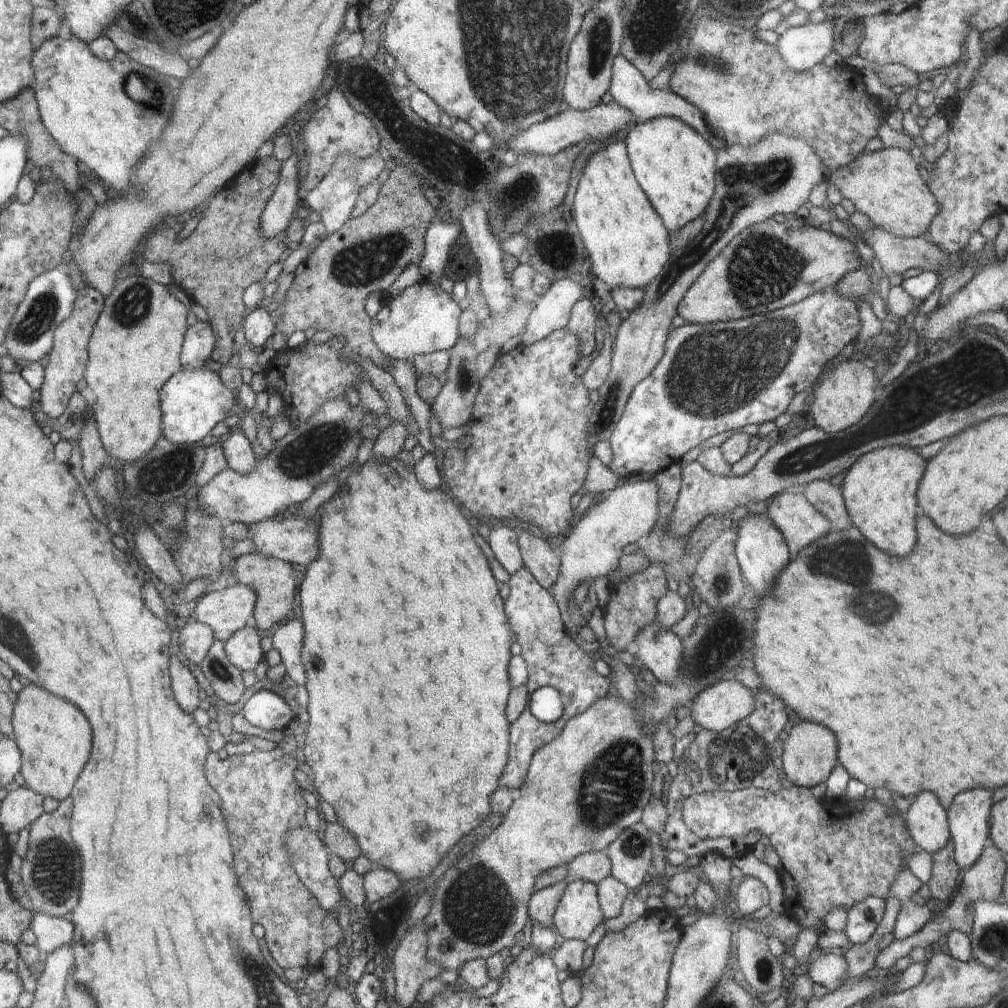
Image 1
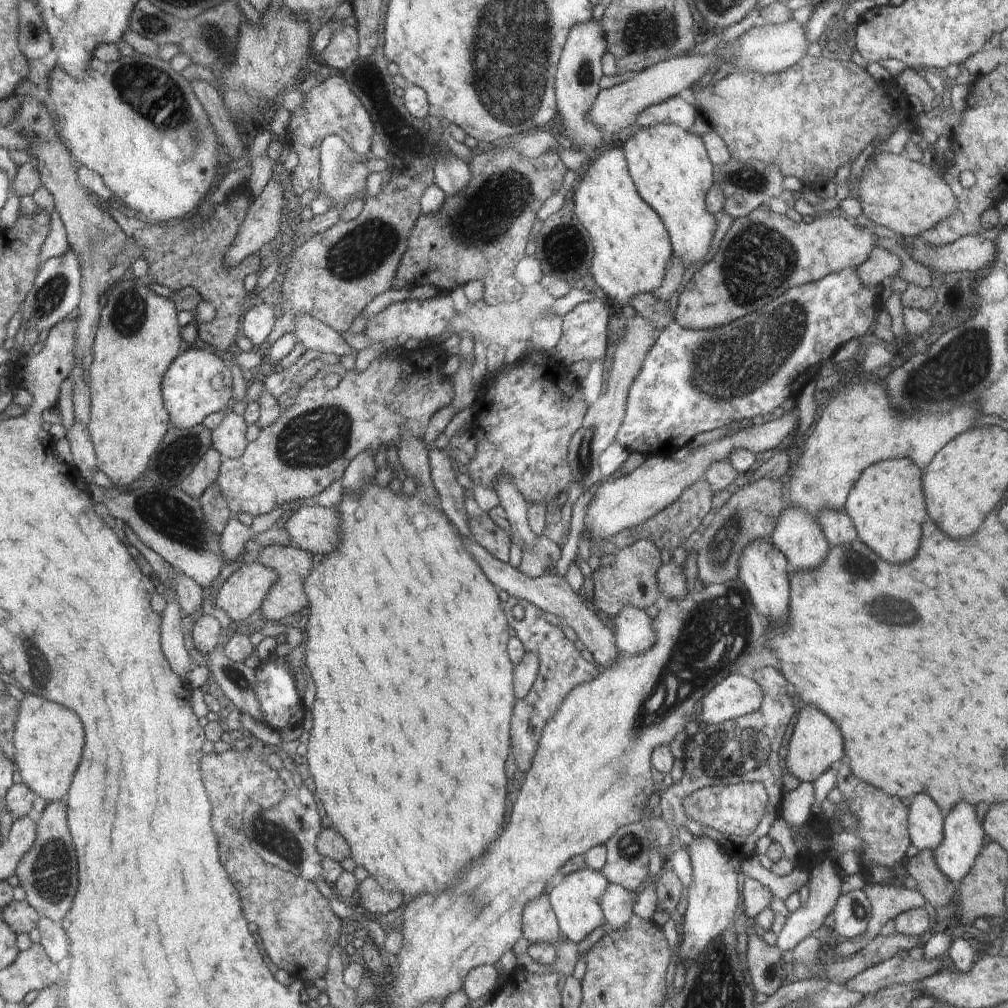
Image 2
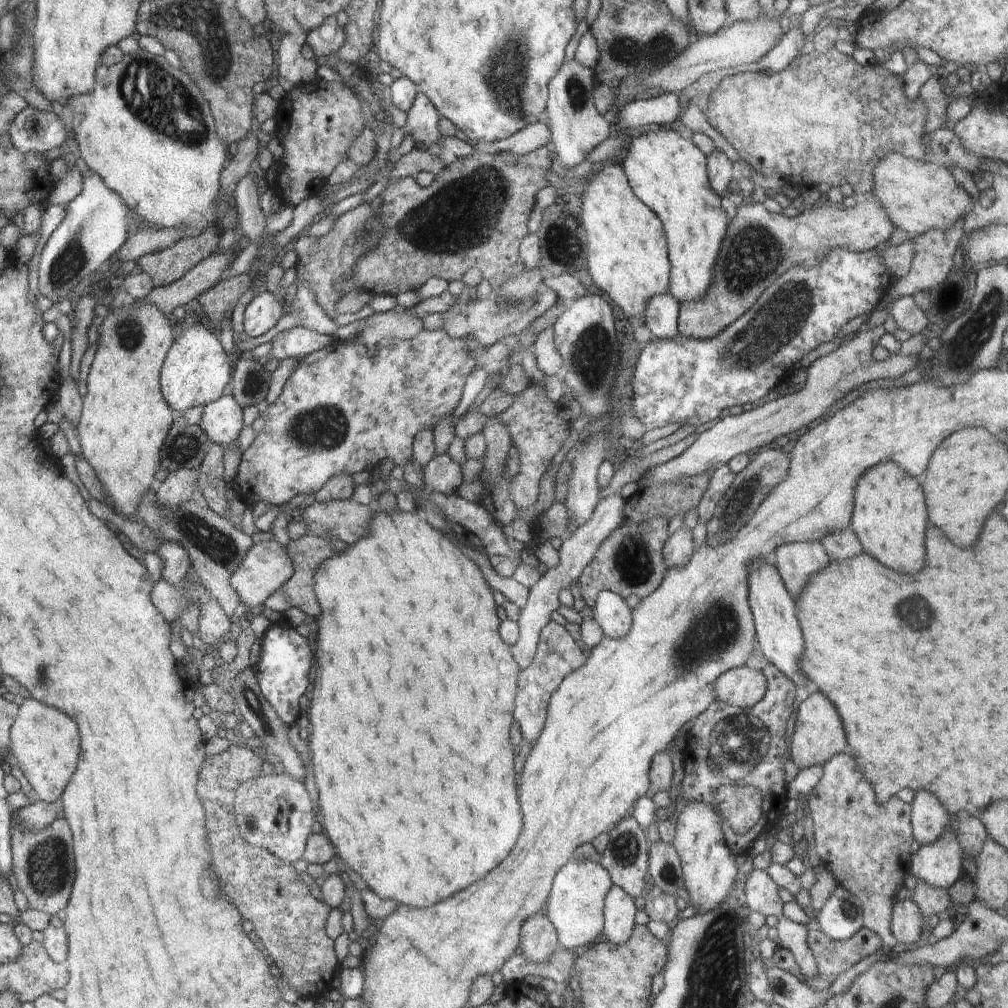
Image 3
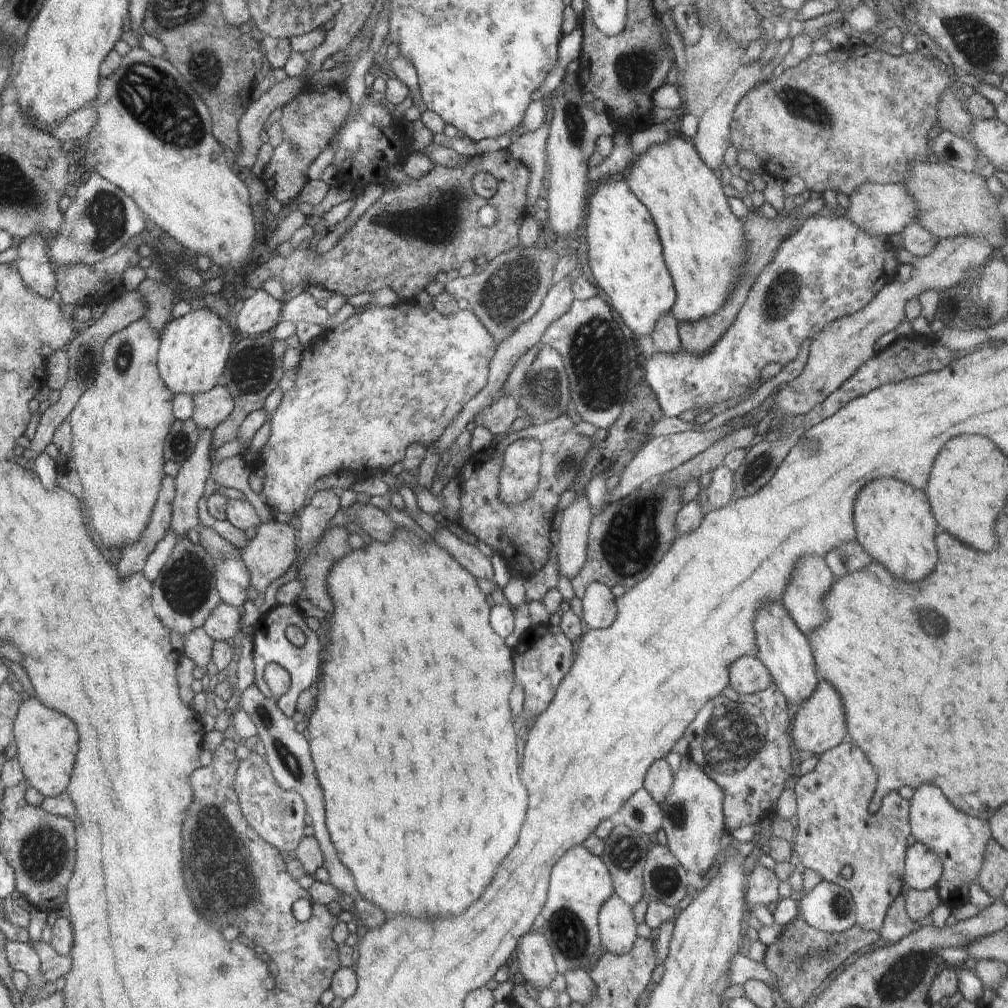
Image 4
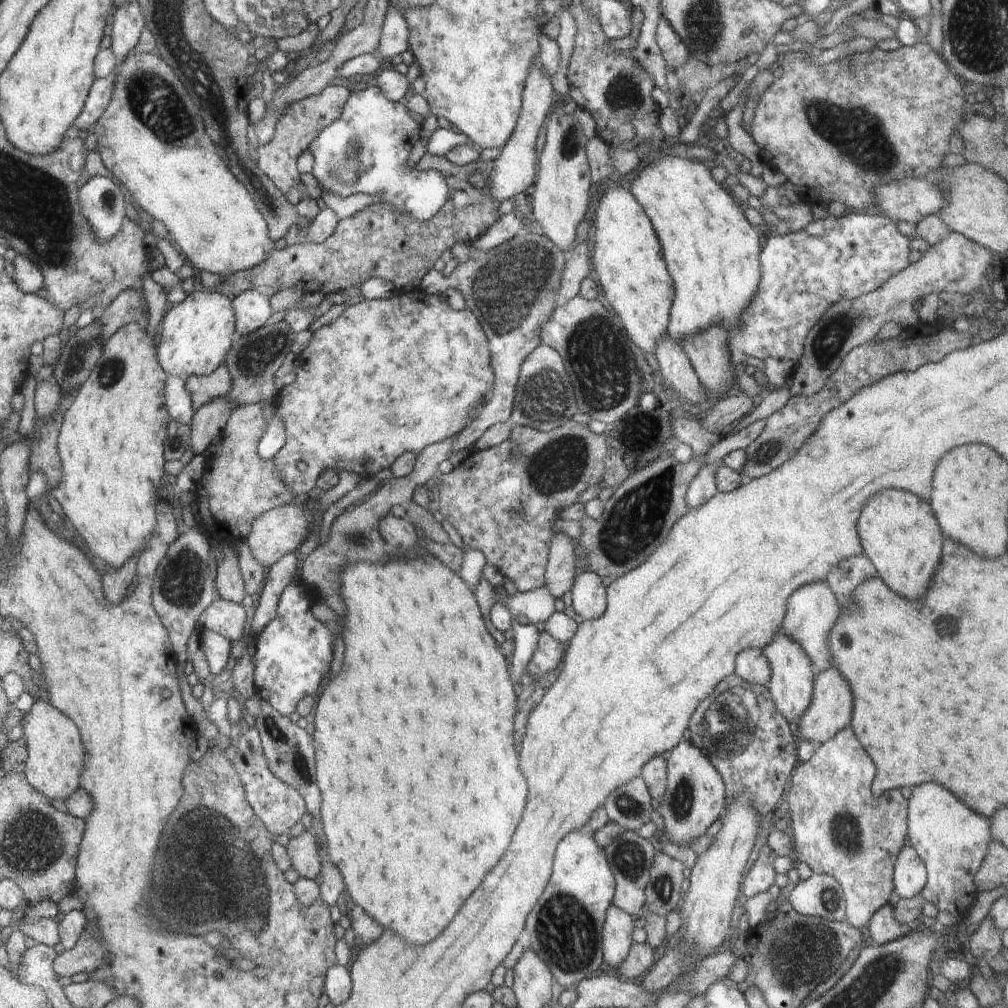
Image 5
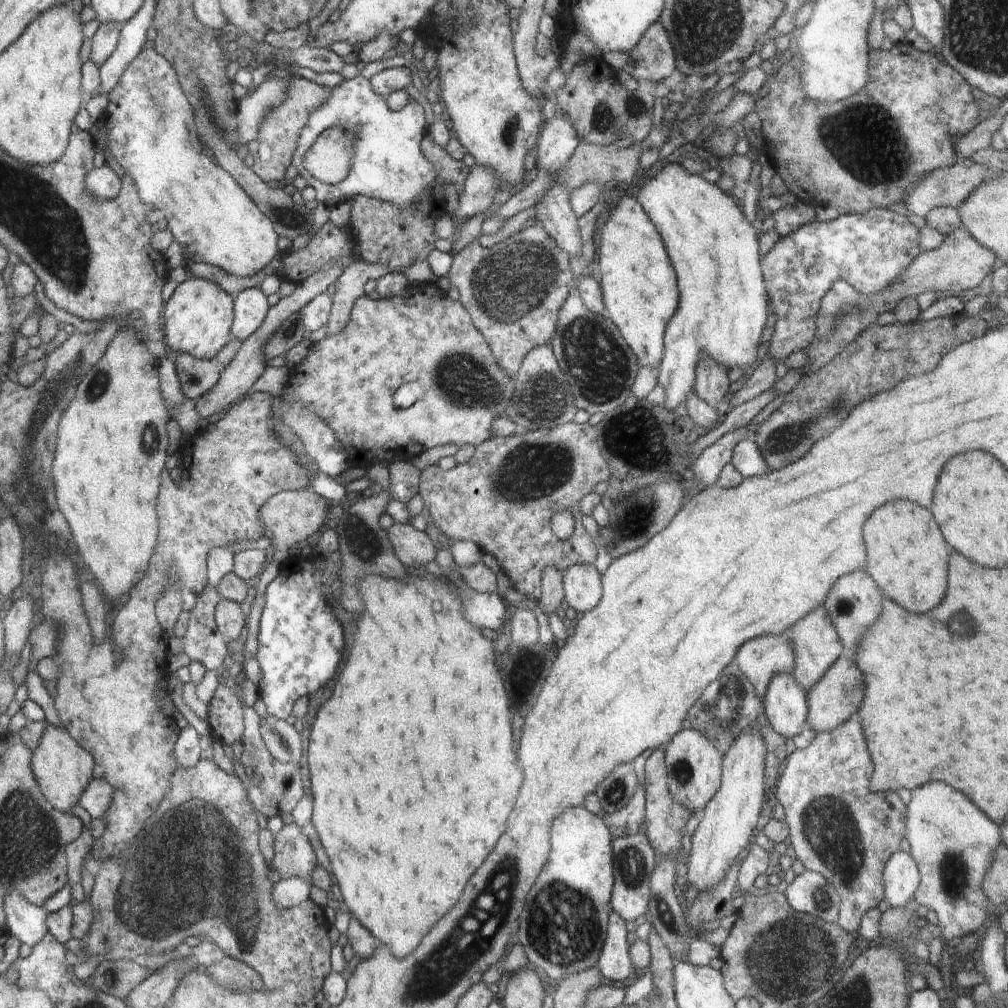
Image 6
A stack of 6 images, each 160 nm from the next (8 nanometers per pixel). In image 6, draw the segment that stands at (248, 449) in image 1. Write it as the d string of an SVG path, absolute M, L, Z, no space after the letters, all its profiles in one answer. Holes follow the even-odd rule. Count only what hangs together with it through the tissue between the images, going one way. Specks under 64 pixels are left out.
M232 340L215 358L202 360L188 352L172 355L176 363L176 373L185 399L196 400L217 386L226 366L241 349L242 341Z

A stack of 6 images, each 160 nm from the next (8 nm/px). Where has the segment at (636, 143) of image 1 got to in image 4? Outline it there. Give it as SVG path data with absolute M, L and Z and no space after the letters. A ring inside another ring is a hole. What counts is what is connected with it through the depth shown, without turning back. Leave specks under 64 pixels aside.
M680 136L649 146L625 172L625 181L648 209L656 225L676 291L671 313L678 322L697 321L713 315L727 301L746 254L742 223L730 210L725 187L714 171L704 164L695 146Z

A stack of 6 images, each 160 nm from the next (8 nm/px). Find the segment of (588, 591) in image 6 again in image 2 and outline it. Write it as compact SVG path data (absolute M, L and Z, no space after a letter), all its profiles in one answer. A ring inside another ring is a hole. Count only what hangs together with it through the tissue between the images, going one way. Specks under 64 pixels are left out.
M630 605L620 607L610 623L618 650L634 656L654 648L657 641L654 621L645 610Z

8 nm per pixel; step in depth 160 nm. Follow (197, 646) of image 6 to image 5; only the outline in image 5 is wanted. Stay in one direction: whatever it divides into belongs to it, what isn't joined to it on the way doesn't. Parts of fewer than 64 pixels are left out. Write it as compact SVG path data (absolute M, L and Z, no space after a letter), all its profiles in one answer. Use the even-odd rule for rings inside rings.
M198 624L198 627L200 627L200 646L208 662L210 674L218 675L227 666L230 641L210 630L208 626Z

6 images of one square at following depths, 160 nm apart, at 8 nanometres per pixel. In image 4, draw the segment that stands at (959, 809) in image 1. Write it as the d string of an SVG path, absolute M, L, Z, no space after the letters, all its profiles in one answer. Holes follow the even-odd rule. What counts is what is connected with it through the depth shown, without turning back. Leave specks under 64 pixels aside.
M920 842L909 846L905 852L904 884L910 889L925 891L936 886L942 876L943 866L938 855Z

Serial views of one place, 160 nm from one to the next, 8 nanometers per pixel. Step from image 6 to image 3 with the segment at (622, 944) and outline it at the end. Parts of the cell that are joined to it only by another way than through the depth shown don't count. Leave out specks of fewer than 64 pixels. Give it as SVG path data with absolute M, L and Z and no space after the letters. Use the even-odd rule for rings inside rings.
M613 885L604 900L603 934L612 944L626 944L634 930L637 908L634 900Z

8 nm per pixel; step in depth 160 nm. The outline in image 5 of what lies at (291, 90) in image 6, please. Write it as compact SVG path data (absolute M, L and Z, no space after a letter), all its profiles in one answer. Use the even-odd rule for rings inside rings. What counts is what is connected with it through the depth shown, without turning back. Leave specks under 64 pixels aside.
M329 85L325 90L312 94L298 102L290 104L284 109L276 124L275 136L267 146L257 147L258 167L269 176L276 184L277 188L286 194L292 188L297 188L300 184L300 174L296 170L296 158L308 149L314 138L321 133L326 126L333 125L344 112L346 102L349 102L350 91L342 86Z

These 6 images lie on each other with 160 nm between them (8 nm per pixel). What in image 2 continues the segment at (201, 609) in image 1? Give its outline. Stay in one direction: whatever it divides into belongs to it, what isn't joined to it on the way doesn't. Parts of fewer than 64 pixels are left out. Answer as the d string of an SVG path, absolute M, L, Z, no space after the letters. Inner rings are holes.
M251 558L246 566L227 578L215 596L214 607L222 608L232 622L246 620L265 602L278 574Z

